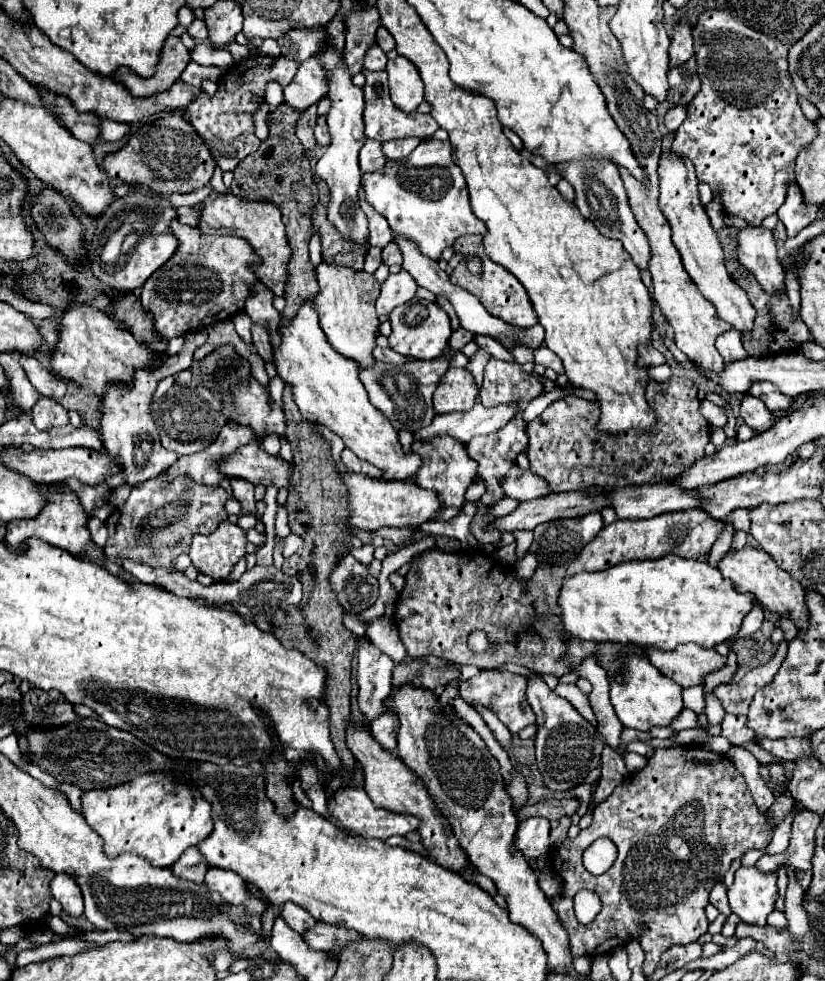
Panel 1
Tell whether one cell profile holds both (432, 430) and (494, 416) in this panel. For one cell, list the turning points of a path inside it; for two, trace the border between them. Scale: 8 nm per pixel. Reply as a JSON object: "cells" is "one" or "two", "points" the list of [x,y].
{"cells":"one","points":[[489,413],[496,413]]}

